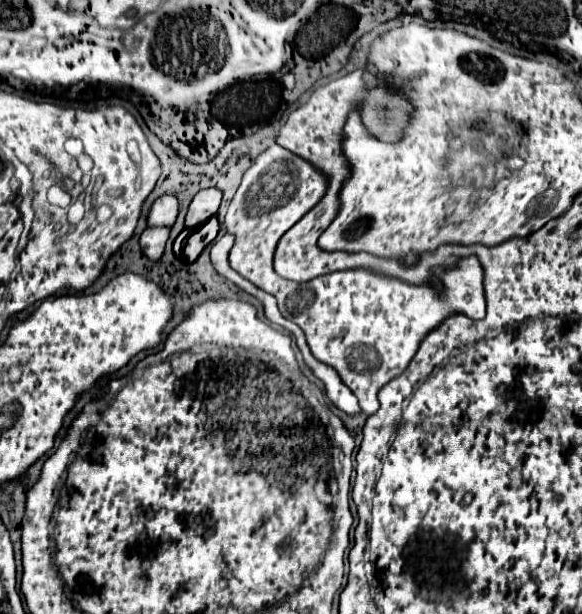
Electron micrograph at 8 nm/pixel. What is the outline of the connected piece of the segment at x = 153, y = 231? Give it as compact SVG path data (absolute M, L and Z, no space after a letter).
M158 226L158 228L146 228L140 236L140 246L142 246L142 252L150 258L150 260L160 260L162 254L164 254L164 246L166 246L166 240L170 236L170 228L164 228L164 226Z

